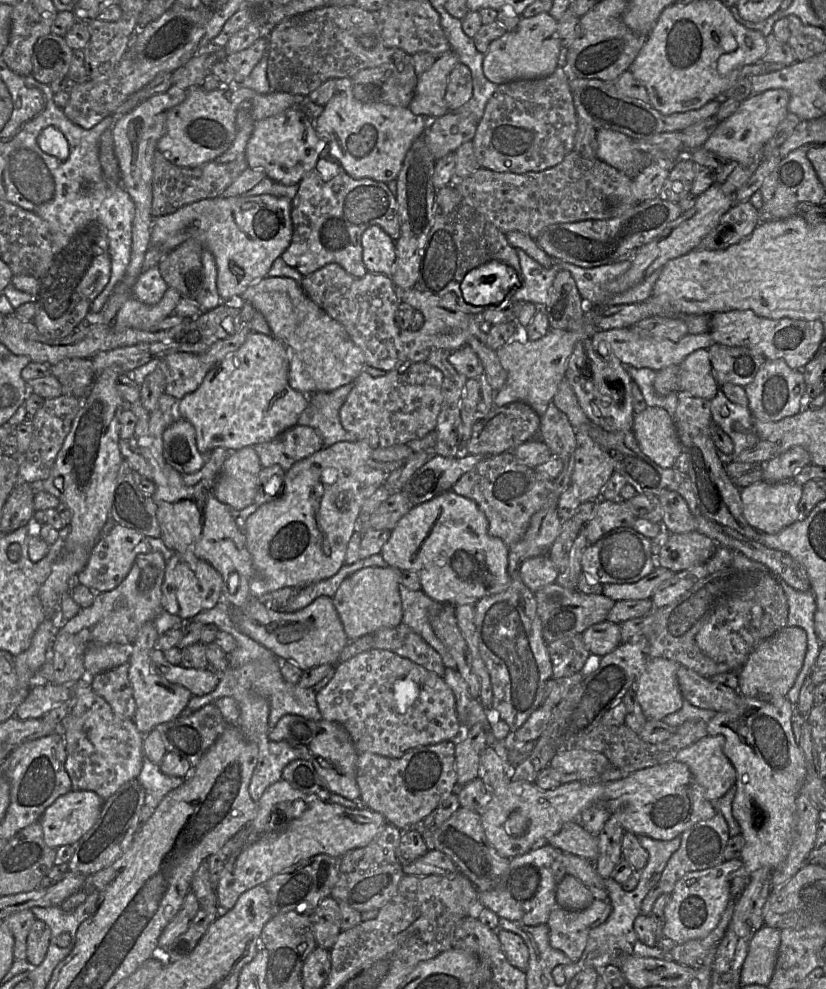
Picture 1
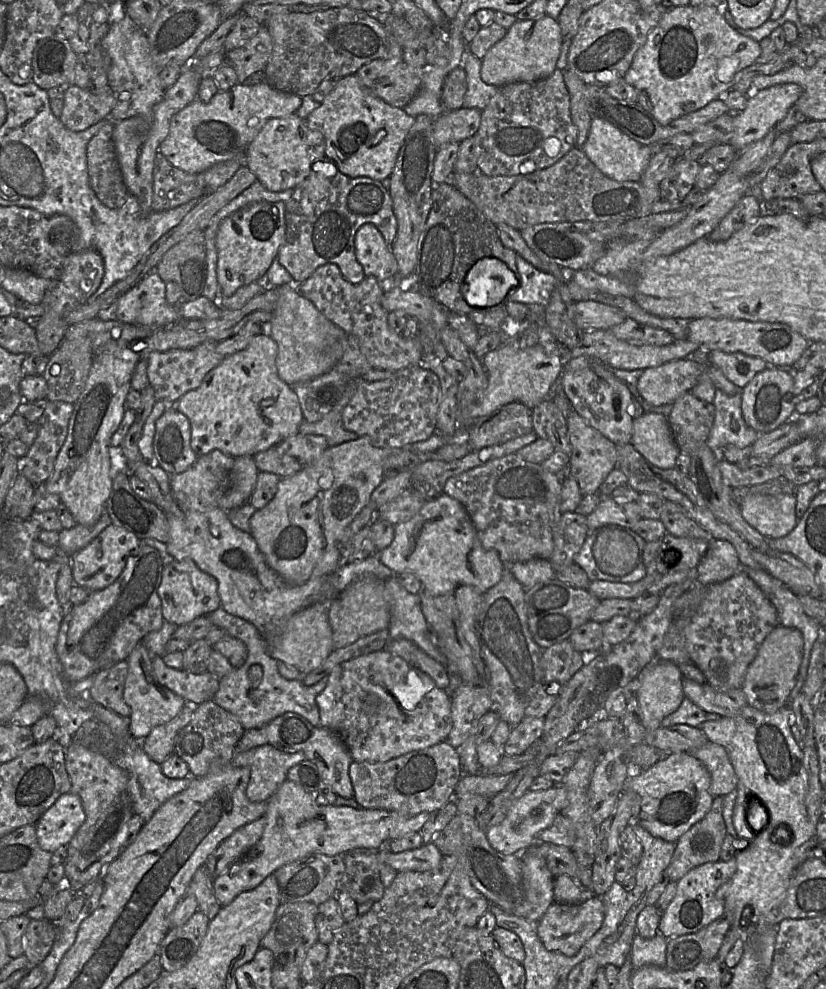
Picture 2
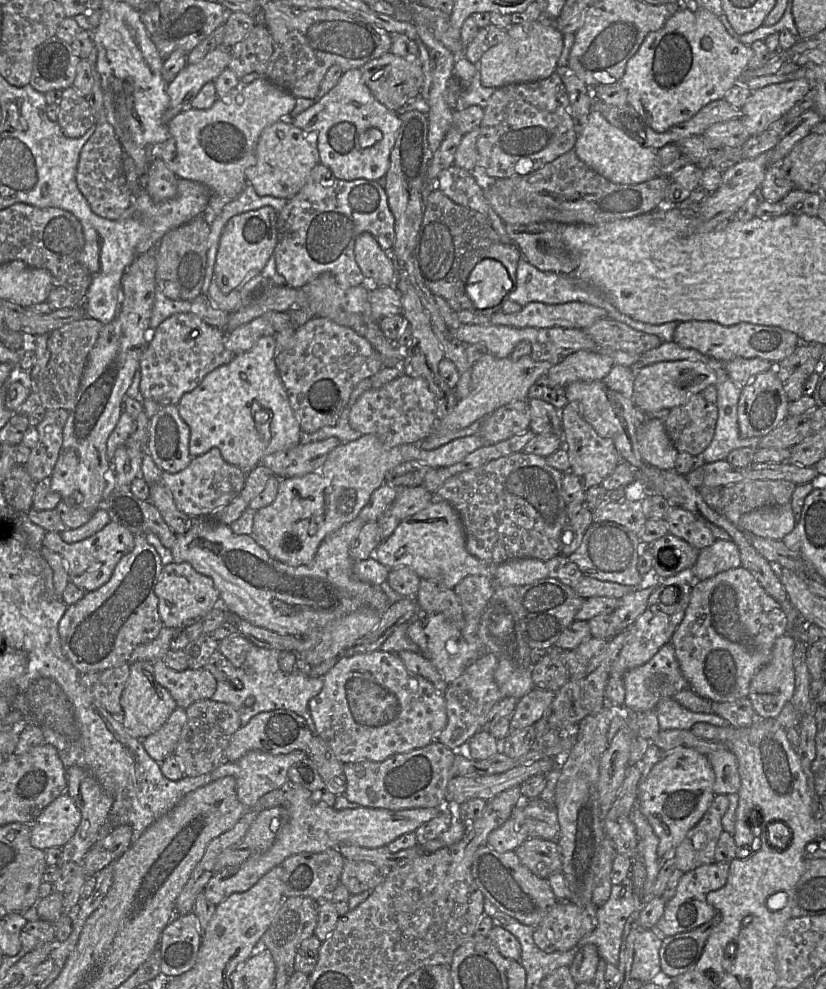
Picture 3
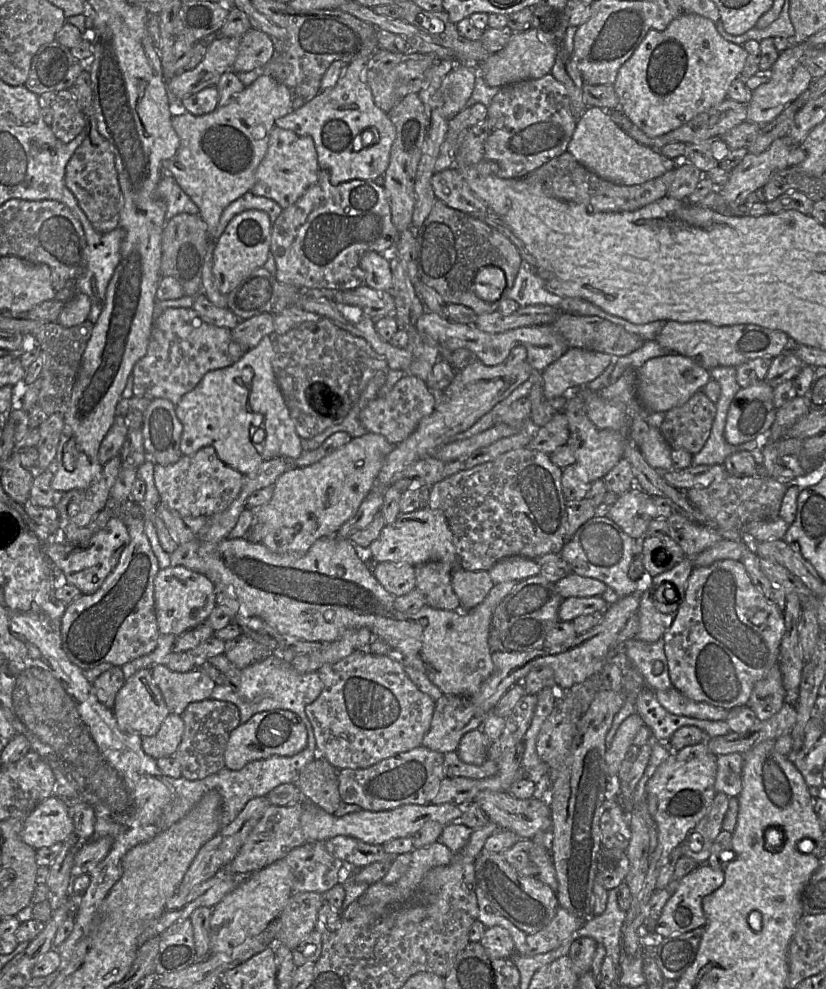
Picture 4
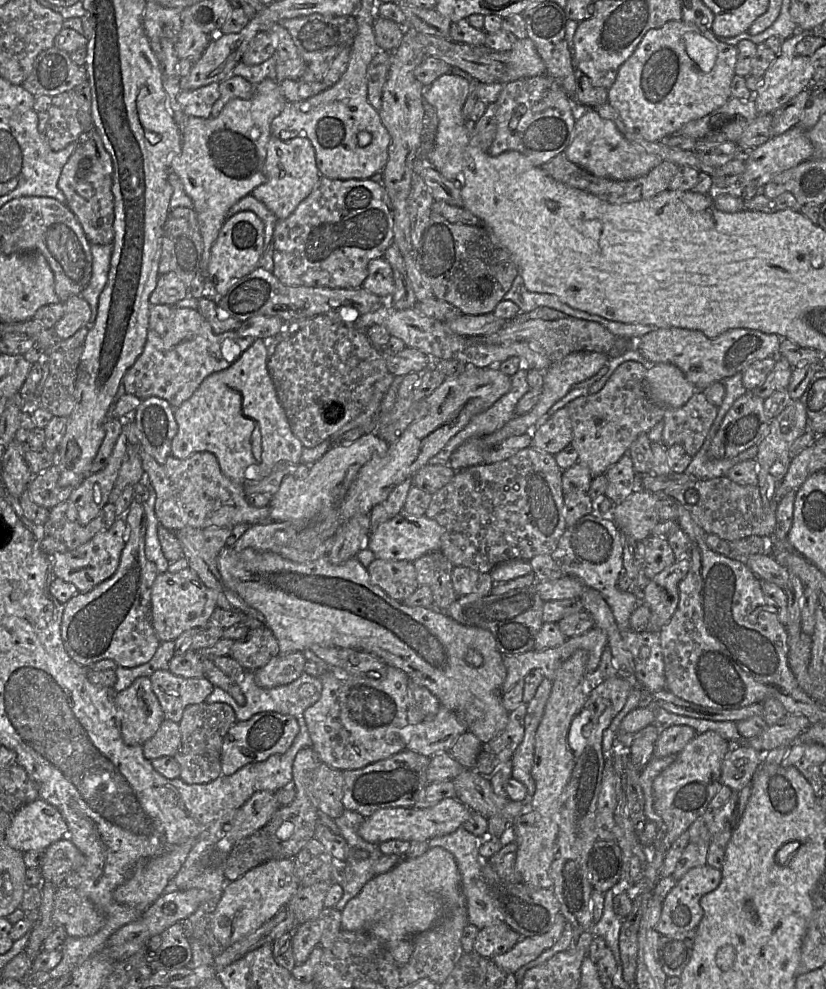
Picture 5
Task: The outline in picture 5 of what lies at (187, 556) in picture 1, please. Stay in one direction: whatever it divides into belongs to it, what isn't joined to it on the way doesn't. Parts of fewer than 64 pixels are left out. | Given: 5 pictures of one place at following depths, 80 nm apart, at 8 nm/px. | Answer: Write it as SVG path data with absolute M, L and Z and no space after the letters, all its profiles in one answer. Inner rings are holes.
M189 567L176 572L158 573L151 594L151 620L160 640L176 640L183 632L206 624L217 607L217 594Z

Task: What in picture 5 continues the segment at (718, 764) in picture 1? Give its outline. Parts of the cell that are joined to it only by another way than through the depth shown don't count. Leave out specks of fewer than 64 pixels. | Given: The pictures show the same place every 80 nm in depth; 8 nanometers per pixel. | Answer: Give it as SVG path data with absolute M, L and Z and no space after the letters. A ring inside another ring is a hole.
M747 745L733 746L725 756L721 767L721 785L728 786L734 793L751 784L761 766L762 756Z

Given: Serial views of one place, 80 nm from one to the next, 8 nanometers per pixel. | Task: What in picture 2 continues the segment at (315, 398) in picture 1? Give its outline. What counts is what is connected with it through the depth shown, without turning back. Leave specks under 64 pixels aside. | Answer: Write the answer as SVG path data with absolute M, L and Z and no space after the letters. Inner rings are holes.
M351 380L338 403L320 421L308 422L303 419L299 427L299 433L324 436L329 447L358 439L359 435L346 430L342 421L343 410L356 392L358 385L359 380Z

